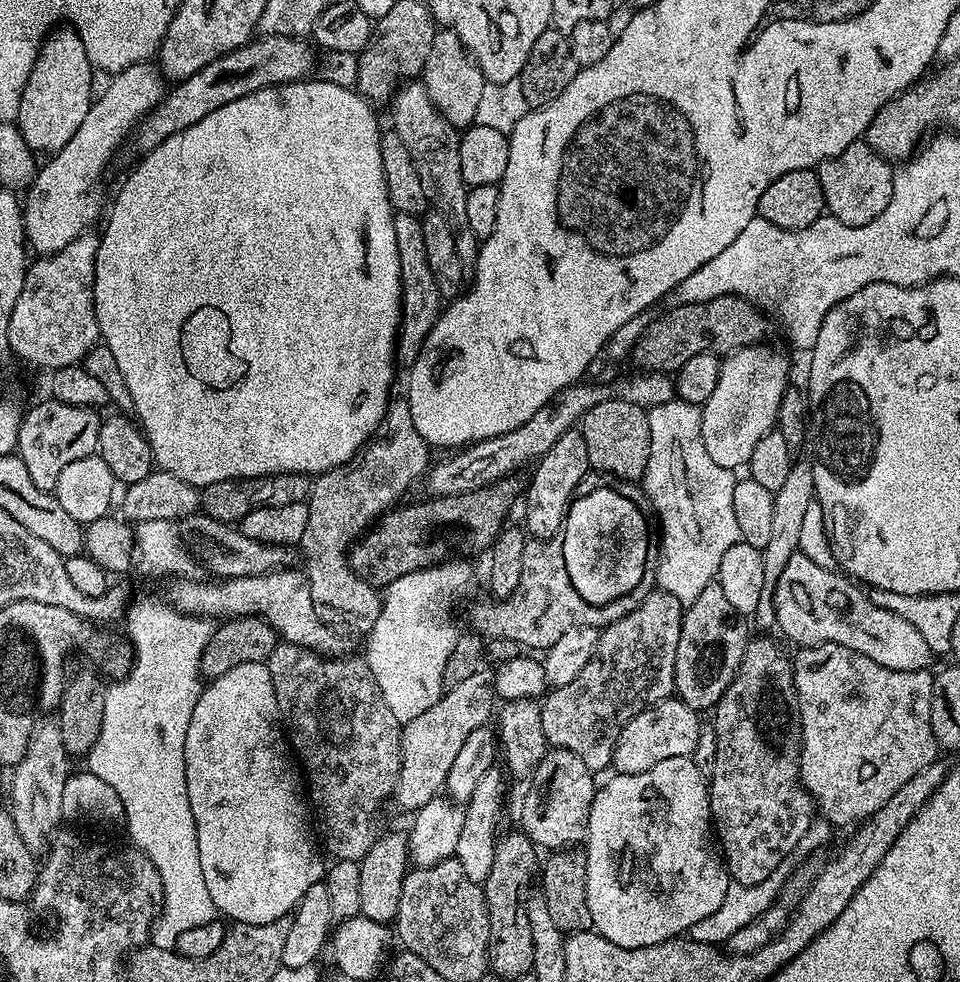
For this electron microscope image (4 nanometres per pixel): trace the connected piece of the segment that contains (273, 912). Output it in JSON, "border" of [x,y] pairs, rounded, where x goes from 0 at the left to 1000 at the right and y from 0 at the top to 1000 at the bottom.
{"border":[[[278,675],[243,676],[234,679],[230,684],[233,685],[218,701],[216,698],[209,704],[206,715],[202,719],[202,727],[198,727],[198,739],[194,743],[194,760],[192,761],[194,804],[198,813],[198,825],[202,829],[210,891],[214,892],[215,902],[219,905],[219,914],[223,914],[226,930],[248,941],[276,941],[301,932],[315,914],[315,910],[319,910],[319,906],[323,906],[323,902],[336,897],[340,891],[340,880],[339,877],[333,877],[334,869],[331,867],[330,852],[329,855],[325,852],[325,839],[321,836],[322,816],[319,814],[318,799],[315,797],[315,786],[302,765],[302,758],[298,753],[297,742],[294,740],[290,711],[285,707],[285,693],[281,690]]]}

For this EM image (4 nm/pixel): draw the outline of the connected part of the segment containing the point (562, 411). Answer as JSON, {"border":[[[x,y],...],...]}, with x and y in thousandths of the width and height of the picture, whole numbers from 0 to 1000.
{"border":[[[665,379],[654,385],[646,385],[638,391],[608,391],[601,389],[590,394],[579,403],[577,410],[560,418],[552,427],[529,439],[525,443],[517,443],[515,446],[497,448],[486,452],[480,457],[470,461],[447,476],[440,489],[447,506],[472,505],[473,503],[490,502],[495,498],[504,496],[507,492],[523,489],[528,484],[540,481],[540,477],[546,473],[555,471],[568,460],[577,454],[585,442],[595,439],[607,423],[616,418],[623,409],[635,407],[649,407],[656,409],[672,418],[683,418],[693,414],[699,406],[703,406],[703,388],[697,380],[692,379]]]}

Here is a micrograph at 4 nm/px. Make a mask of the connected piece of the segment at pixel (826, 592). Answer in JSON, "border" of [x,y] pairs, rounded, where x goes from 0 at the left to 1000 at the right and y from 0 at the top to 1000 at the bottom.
{"border":[[[830,564],[819,572],[819,580],[815,580],[810,589],[804,612],[808,618],[808,640],[817,643],[818,650],[826,652],[829,658],[881,658],[927,682],[972,679],[972,664],[955,638],[935,625],[910,616],[901,600],[882,586],[852,576],[852,572],[844,572],[844,568]]]}

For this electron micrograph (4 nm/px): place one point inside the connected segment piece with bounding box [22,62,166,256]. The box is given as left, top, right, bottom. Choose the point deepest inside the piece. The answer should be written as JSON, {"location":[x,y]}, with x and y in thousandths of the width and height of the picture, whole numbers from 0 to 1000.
{"location":[67,203]}

